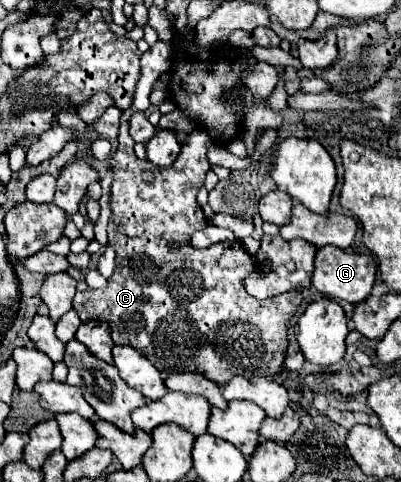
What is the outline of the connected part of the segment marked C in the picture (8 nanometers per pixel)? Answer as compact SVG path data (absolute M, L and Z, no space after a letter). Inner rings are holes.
M158 40L150 48L150 52L142 54L140 66L142 78L136 84L136 102L132 110L124 112L124 126L120 126L118 134L120 144L110 160L110 166L114 168L114 182L110 190L112 216L108 222L108 246L116 250L116 270L108 278L106 288L78 292L74 296L74 310L78 312L82 322L92 318L108 322L112 328L114 344L132 346L140 350L160 372L166 374L184 370L202 372L206 378L212 378L212 382L218 382L218 386L222 386L236 374L244 378L274 376L282 370L288 346L288 322L292 320L302 302L302 292L288 290L284 296L258 300L250 296L244 288L244 280L256 268L250 254L239 240L212 244L204 250L194 248L190 244L192 234L196 230L206 228L206 216L196 202L196 192L204 184L204 176L210 170L206 152L212 146L212 138L208 136L208 132L200 128L190 132L174 164L162 168L164 172L162 176L158 176L158 182L154 186L142 180L140 172L146 168L146 160L140 160L134 154L134 140L128 134L128 118L134 112L146 112L150 108L150 92L158 76L162 74L162 70L172 68L172 54L168 46Z

